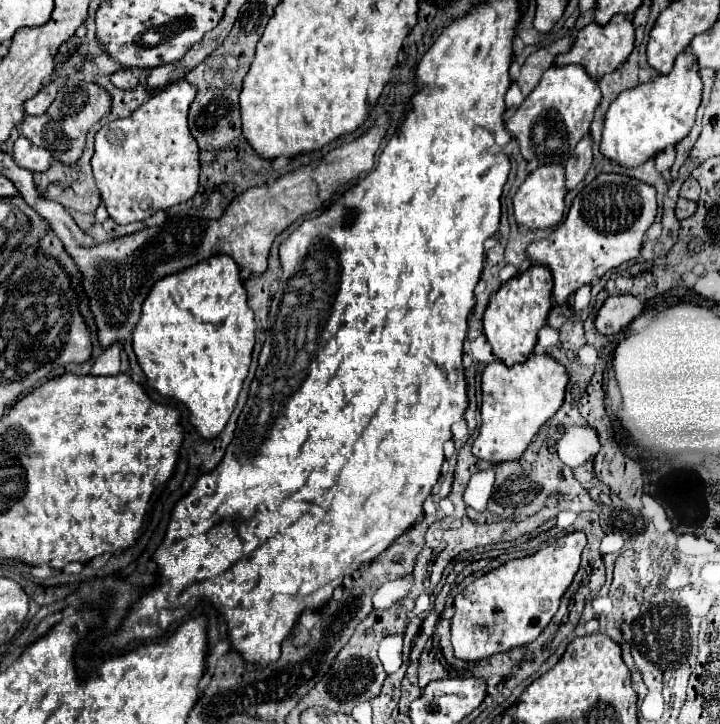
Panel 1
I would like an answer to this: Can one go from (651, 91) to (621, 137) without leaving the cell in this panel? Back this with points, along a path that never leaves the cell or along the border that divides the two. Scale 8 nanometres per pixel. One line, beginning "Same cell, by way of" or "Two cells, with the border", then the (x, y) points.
Same cell, by way of (658, 118), (636, 135)

